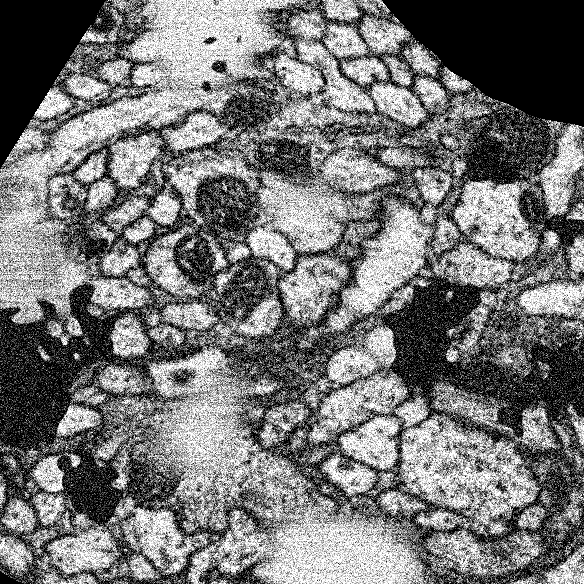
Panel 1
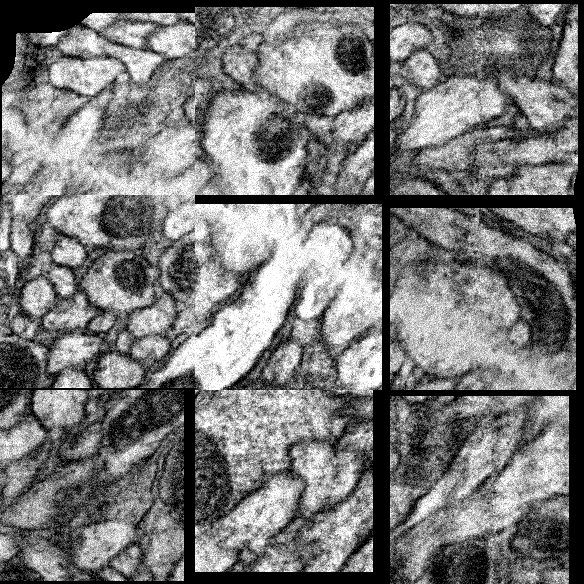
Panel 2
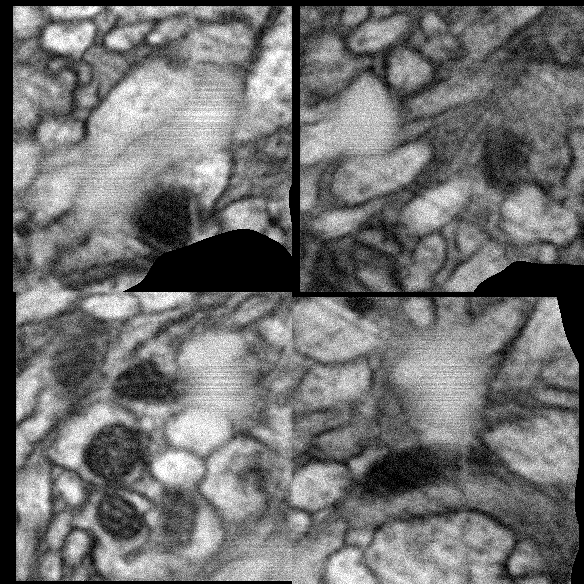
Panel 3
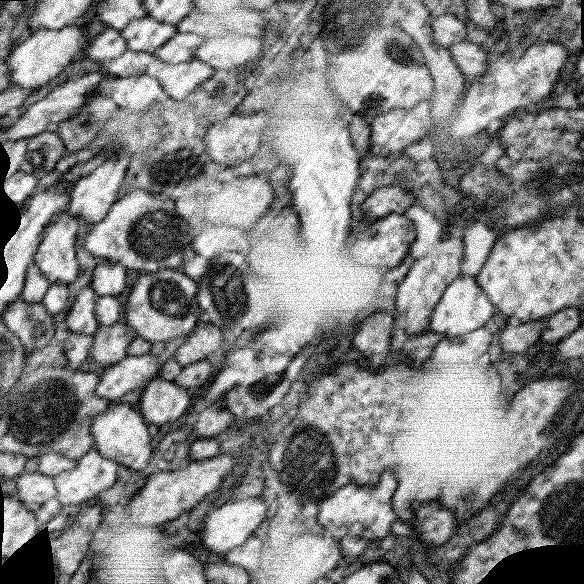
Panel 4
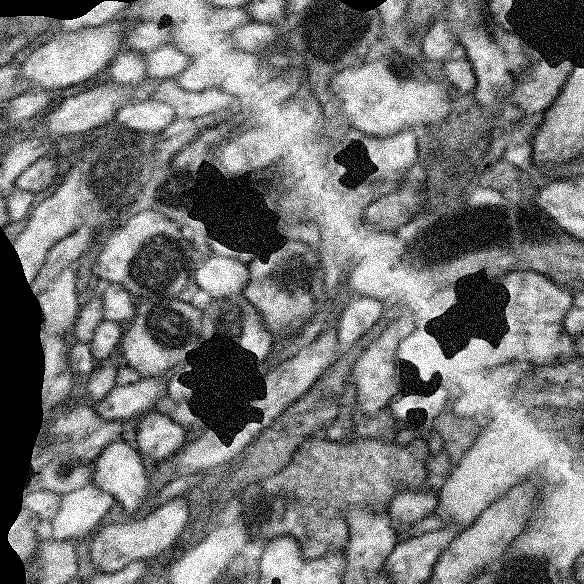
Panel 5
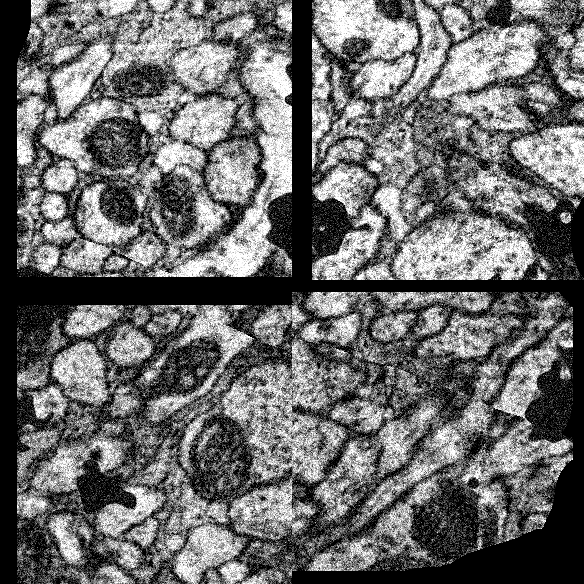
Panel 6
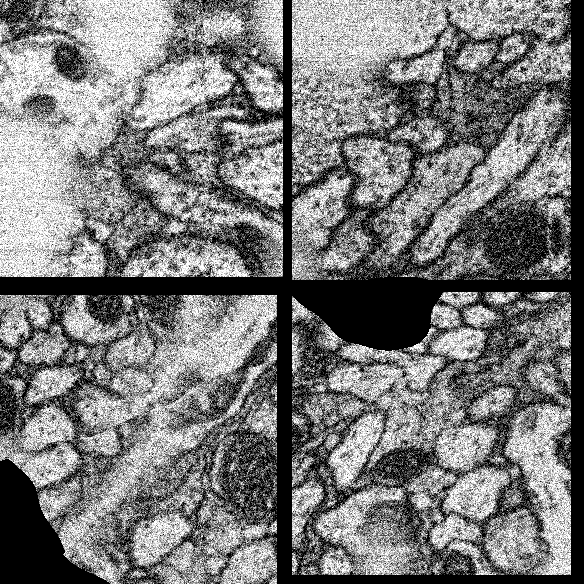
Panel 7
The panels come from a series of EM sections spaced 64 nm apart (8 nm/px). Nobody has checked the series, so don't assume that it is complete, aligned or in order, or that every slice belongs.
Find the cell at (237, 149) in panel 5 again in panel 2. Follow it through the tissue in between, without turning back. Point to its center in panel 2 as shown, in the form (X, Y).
(175, 150)

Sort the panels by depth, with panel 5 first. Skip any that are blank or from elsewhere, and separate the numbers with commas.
5, 3, 1, 4, 6, 7, 2

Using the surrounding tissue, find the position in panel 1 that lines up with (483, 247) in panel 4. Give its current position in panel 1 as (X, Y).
(426, 409)

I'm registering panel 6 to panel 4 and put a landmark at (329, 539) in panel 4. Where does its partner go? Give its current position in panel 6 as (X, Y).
(229, 535)

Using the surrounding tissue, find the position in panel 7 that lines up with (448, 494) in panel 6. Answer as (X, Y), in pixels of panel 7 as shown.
(515, 210)

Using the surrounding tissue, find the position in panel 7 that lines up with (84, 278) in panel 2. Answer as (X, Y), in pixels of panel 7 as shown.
(57, 309)

